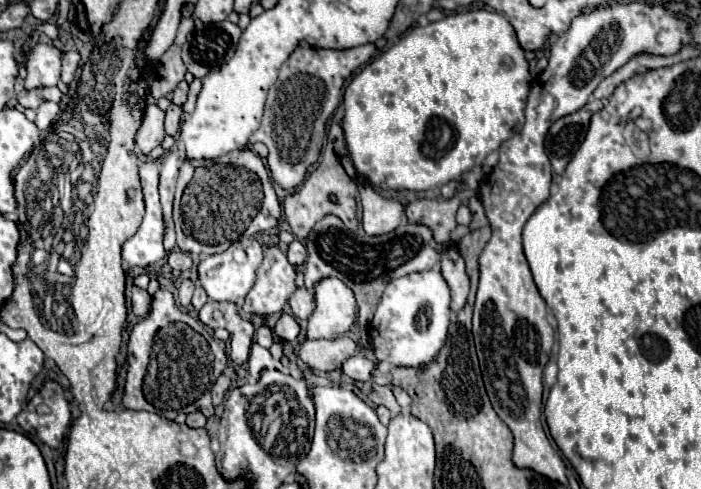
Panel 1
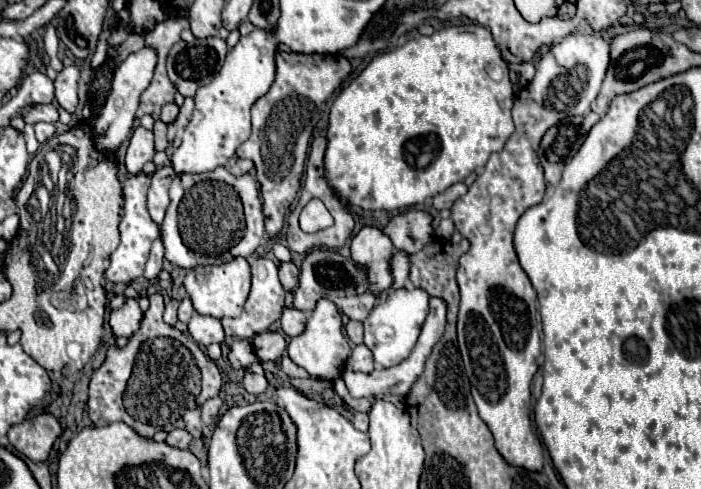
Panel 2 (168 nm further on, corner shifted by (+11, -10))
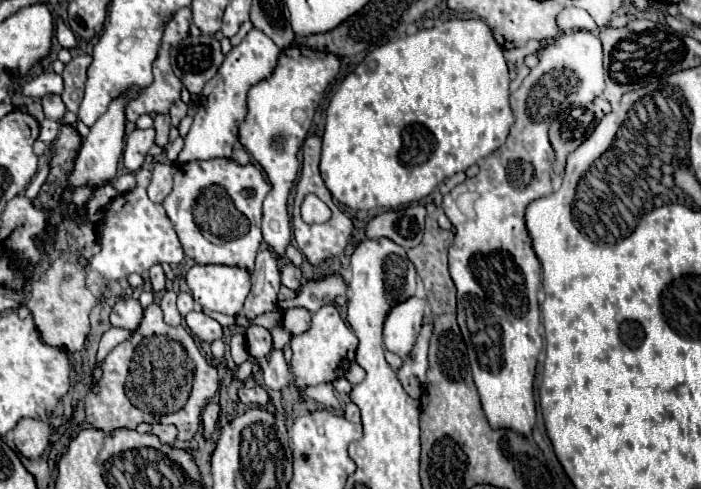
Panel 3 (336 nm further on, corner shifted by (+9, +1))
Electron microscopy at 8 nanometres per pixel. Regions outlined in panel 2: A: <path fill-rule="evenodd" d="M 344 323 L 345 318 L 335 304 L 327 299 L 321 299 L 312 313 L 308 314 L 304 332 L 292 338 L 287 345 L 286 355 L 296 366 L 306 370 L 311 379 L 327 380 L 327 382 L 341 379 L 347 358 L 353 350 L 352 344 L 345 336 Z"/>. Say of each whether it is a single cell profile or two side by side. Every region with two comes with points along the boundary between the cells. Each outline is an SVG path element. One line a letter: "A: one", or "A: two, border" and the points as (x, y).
A: one

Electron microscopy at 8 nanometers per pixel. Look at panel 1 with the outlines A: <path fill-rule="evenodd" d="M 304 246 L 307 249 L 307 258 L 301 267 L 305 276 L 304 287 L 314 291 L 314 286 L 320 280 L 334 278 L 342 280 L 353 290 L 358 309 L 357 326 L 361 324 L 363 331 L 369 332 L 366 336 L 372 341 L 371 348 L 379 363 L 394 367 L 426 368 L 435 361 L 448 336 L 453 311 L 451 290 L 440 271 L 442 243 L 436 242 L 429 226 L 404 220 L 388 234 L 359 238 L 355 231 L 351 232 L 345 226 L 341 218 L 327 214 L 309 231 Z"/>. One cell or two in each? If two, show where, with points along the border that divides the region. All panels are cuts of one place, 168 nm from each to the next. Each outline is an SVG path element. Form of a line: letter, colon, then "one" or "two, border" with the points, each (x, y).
A: two, border (439, 267), (434, 266), (428, 269), (411, 271), (393, 279), (383, 289), (366, 330)

